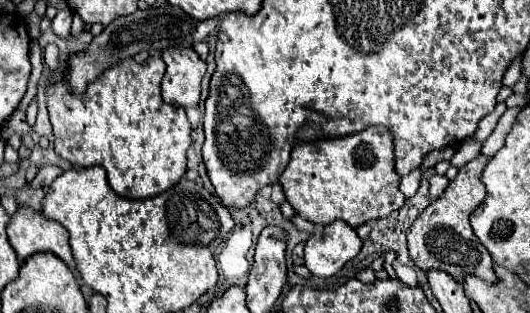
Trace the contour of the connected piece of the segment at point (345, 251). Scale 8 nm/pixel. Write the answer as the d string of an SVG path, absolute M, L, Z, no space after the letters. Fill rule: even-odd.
M337 219L315 231L305 243L305 267L317 277L335 275L361 251L363 241L351 225Z

